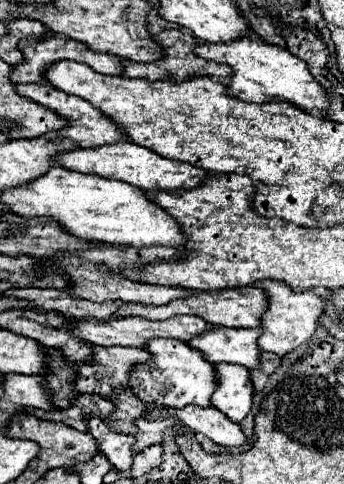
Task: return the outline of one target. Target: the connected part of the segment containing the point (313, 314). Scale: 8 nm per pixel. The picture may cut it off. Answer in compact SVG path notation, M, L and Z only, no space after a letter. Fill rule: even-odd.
M262 280L256 286L262 286L270 298L270 310L266 310L266 318L262 320L262 338L258 340L258 346L262 350L274 352L278 356L286 356L290 350L298 348L302 342L312 338L314 330L320 326L320 318L328 304L324 296L318 296L314 290L296 292L284 282Z

